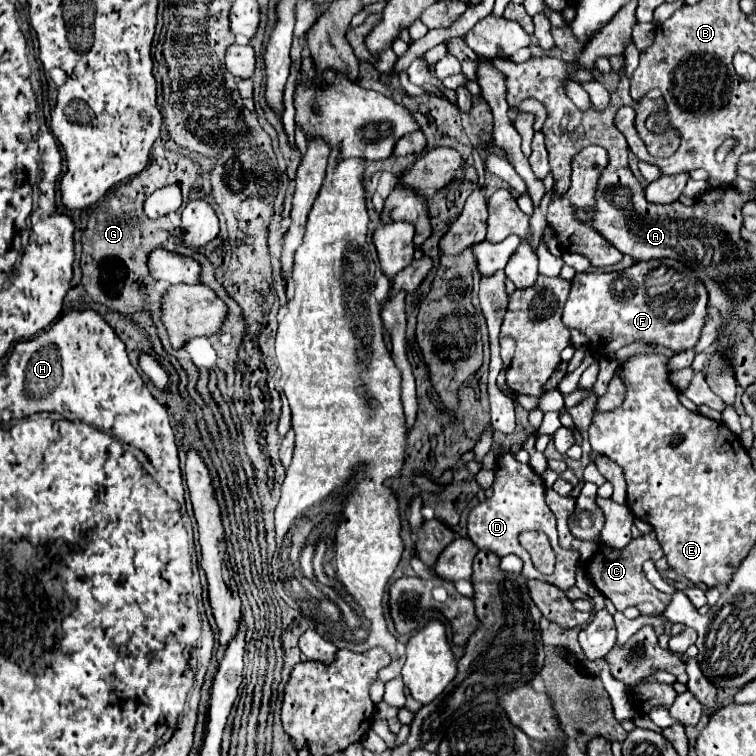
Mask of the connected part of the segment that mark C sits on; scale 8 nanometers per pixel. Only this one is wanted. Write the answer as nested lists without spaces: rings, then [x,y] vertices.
[[[648,532],[648,534],[640,534],[638,538],[632,538],[628,546],[620,548],[620,550],[614,550],[606,544],[600,544],[598,550],[594,552],[594,556],[590,558],[586,570],[588,570],[588,576],[592,580],[592,584],[616,606],[616,610],[626,610],[628,606],[636,606],[640,610],[640,614],[654,614],[656,612],[662,612],[672,596],[670,594],[664,594],[660,590],[656,590],[644,576],[642,572],[642,564],[646,560],[656,560],[662,558],[662,548],[656,540],[656,534],[654,532]]]

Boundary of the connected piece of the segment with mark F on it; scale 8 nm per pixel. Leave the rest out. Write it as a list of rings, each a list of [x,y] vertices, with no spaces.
[[[646,260],[622,272],[584,272],[572,280],[562,320],[590,338],[596,356],[614,354],[632,342],[660,344],[674,352],[692,348],[704,326],[708,292],[702,280],[678,260]]]

